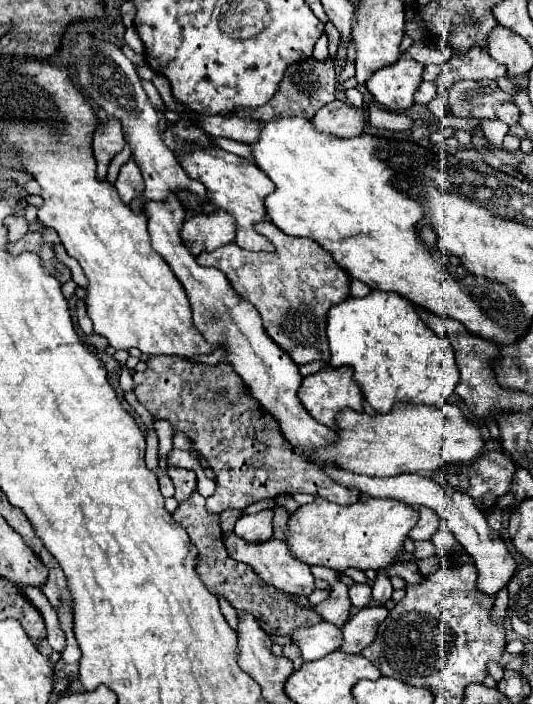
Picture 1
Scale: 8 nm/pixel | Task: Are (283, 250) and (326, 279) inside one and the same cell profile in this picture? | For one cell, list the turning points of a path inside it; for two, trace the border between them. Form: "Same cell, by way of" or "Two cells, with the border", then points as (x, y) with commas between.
Same cell, by way of (298, 263), (318, 276)

